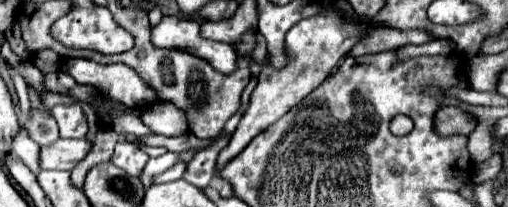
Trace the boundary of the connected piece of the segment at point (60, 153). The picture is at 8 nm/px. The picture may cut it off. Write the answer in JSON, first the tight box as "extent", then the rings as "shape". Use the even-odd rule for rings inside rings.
{"extent":[40,139,90,171],"shape":[[[58,139],[52,145],[40,147],[40,169],[72,171],[86,157],[90,145],[86,139]]]}

